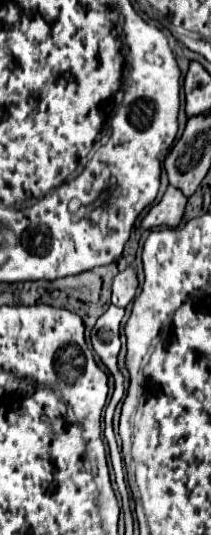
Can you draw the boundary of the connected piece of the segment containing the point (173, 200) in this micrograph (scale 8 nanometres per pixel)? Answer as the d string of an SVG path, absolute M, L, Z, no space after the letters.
M167 187L163 199L143 217L141 229L157 229L157 227L177 227L181 223L181 217L185 213L187 197L175 189Z

